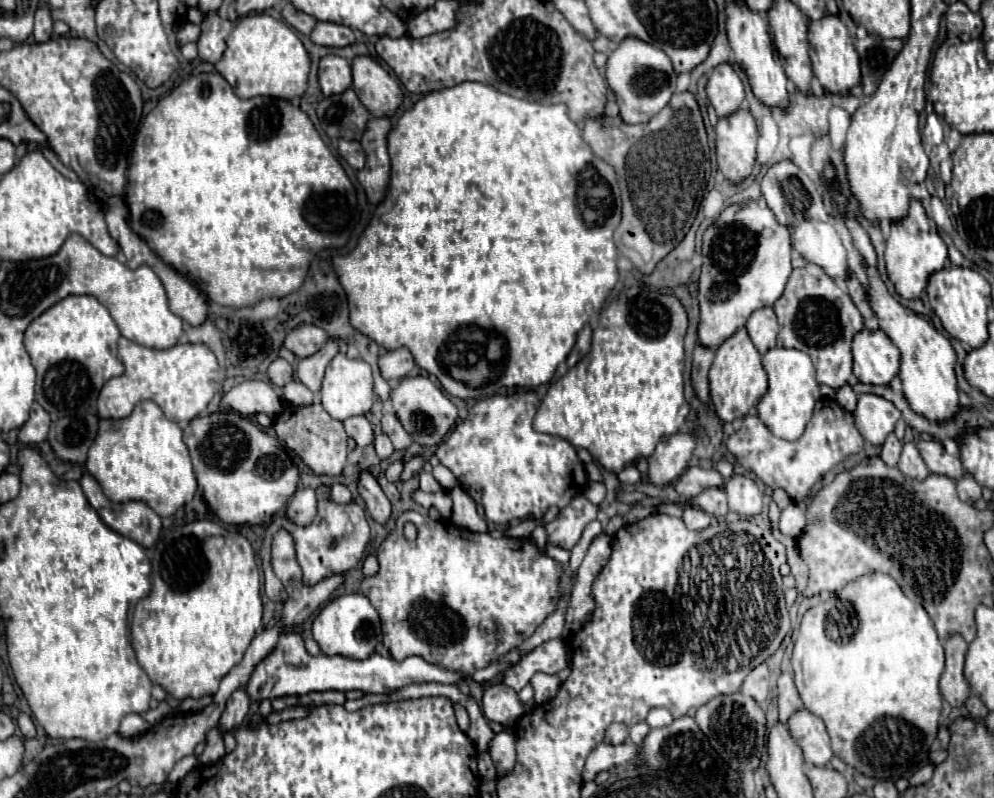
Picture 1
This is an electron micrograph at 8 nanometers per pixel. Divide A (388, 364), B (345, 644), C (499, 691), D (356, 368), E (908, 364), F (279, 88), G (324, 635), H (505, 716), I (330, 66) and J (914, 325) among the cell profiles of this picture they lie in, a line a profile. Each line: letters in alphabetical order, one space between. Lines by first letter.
A
B G
C H
D
E J
F
I

